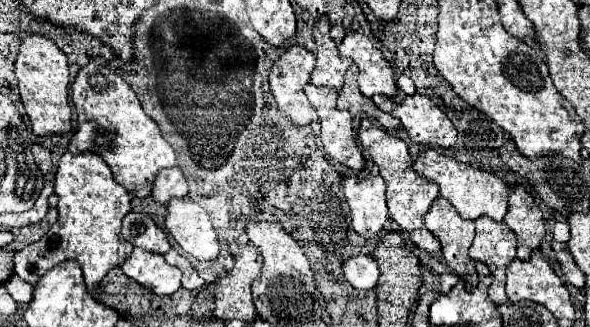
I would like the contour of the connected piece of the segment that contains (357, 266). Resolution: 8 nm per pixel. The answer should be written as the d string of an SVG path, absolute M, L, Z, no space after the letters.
M368 255L352 257L348 259L348 263L344 261L344 277L356 289L364 289L364 291L374 289L378 283L378 275L380 275L378 265Z

